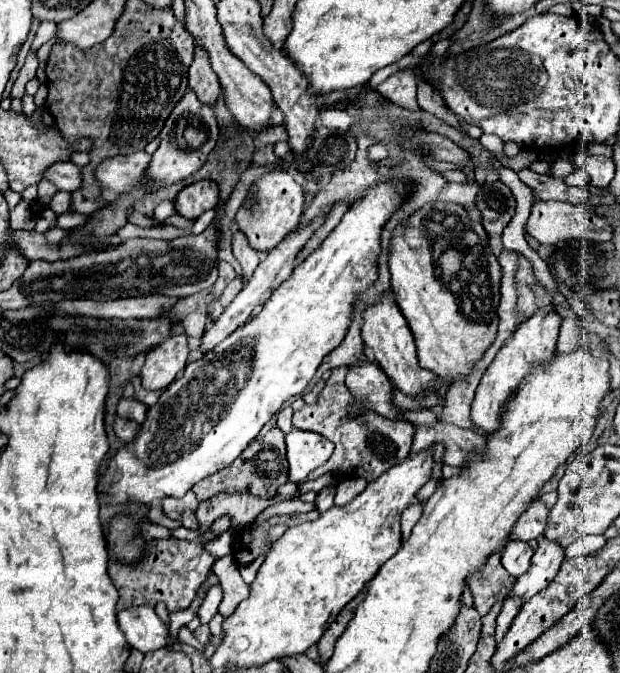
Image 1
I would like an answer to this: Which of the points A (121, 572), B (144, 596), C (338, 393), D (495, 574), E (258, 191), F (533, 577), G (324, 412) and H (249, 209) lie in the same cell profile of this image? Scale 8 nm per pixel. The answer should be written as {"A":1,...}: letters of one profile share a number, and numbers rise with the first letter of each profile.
{"A":1,"B":1,"C":2,"D":3,"E":4,"F":5,"G":2,"H":4}

